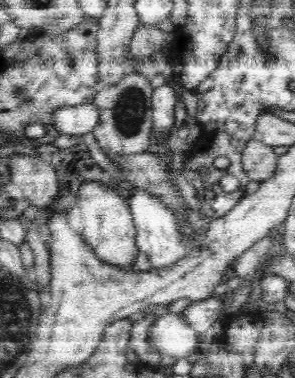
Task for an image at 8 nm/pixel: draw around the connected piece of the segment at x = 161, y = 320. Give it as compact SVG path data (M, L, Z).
M167 313L156 318L148 329L147 339L155 351L177 359L194 358L197 355L201 347L199 336L183 317L179 313Z

